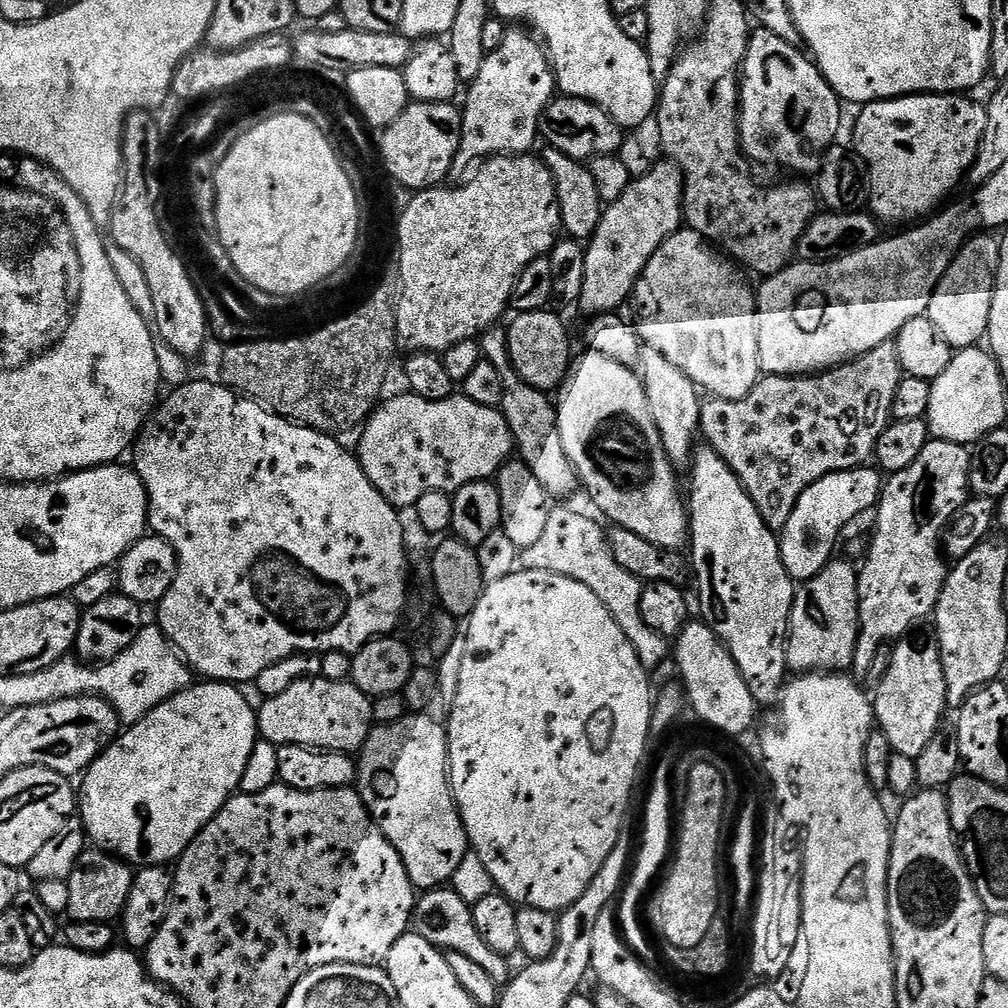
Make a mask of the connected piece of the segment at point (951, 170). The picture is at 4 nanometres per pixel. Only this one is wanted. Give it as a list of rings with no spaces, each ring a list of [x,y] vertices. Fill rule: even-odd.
[[[913,94],[897,96],[895,100],[875,100],[859,109],[854,152],[866,165],[870,211],[877,220],[885,225],[900,224],[896,226],[919,221],[935,213],[949,199],[947,196],[959,186],[960,180],[962,184],[969,168],[976,161],[978,146],[986,130],[986,107],[981,101],[979,104],[970,97],[968,94]]]

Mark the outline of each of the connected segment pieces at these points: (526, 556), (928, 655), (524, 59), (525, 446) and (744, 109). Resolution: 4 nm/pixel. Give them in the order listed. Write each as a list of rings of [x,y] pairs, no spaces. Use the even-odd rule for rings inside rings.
[[[553,507],[548,513],[546,527],[539,541],[521,551],[520,564],[530,570],[562,574],[566,578],[574,578],[574,582],[582,582],[582,586],[590,586],[590,590],[594,590],[594,594],[602,598],[602,606],[610,610],[614,622],[622,626],[626,638],[630,638],[630,646],[634,646],[642,666],[655,670],[667,656],[669,659],[669,637],[650,630],[650,626],[642,622],[640,603],[644,584],[634,574],[630,574],[630,570],[622,570],[622,566],[618,566],[618,558],[614,558],[608,544],[608,532],[600,529],[601,521],[596,520],[591,520],[572,508]]]
[[[904,638],[895,645],[896,648],[892,652],[892,661],[888,664],[888,669],[884,672],[884,677],[880,680],[880,685],[876,688],[876,696],[874,692],[874,699],[872,700],[872,711],[874,713],[875,723],[878,725],[879,731],[886,734],[886,738],[890,742],[893,752],[898,754],[906,754],[907,756],[915,758],[918,754],[922,754],[922,750],[926,750],[926,746],[934,738],[936,732],[941,731],[942,724],[940,719],[943,718],[944,712],[948,708],[946,702],[946,678],[944,677],[944,667],[942,666],[942,658],[940,657],[940,646],[939,643],[933,642],[931,639],[928,640],[912,640],[913,638]]]
[[[509,27],[498,50],[485,55],[478,76],[463,93],[462,134],[452,172],[464,172],[493,156],[531,153],[536,136],[538,140],[540,119],[557,92],[556,74],[541,41],[523,27]]]
[[[493,326],[479,337],[483,359],[488,360],[502,374],[504,383],[504,403],[502,411],[512,431],[515,451],[519,459],[530,470],[534,470],[534,478],[542,482],[549,497],[568,496],[578,488],[578,477],[570,458],[562,450],[562,434],[558,434],[556,421],[556,405],[543,392],[530,386],[516,373],[508,349],[508,333],[503,327]]]
[[[757,27],[755,31],[749,35],[748,49],[744,55],[744,63],[738,77],[740,86],[740,147],[745,157],[747,157],[753,165],[765,164],[768,168],[785,168],[788,174],[804,174],[800,172],[812,172],[812,174],[816,174],[820,171],[820,162],[824,158],[824,153],[837,143],[836,135],[840,132],[840,107],[842,107],[842,101],[840,97],[836,95],[836,91],[824,81],[824,76],[821,74],[819,68],[816,67],[815,63],[813,63],[803,51],[800,53],[800,50],[797,45],[778,38],[778,34],[774,34],[770,30],[766,30],[762,27]]]

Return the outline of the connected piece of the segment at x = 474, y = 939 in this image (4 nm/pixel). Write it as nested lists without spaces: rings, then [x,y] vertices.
[[[445,886],[425,891],[416,901],[412,924],[414,931],[422,938],[426,938],[426,942],[436,945],[445,953],[466,954],[466,958],[470,958],[470,962],[478,962],[478,966],[482,966],[496,984],[504,986],[508,983],[510,979],[509,957],[490,950],[490,946],[486,946],[486,942],[482,942],[482,934],[478,934],[478,930],[474,930],[471,907],[460,895],[452,891],[451,887]]]

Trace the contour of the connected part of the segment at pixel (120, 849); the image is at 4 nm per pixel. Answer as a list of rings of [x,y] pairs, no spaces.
[[[196,682],[184,689],[183,692],[175,694],[164,700],[154,710],[150,710],[136,724],[127,725],[117,735],[116,739],[88,765],[83,773],[84,785],[78,788],[78,818],[84,823],[84,831],[87,839],[95,847],[119,856],[121,860],[132,866],[147,866],[150,864],[171,865],[179,861],[180,855],[194,842],[194,838],[212,821],[222,810],[224,803],[234,795],[236,788],[244,780],[244,771],[252,760],[252,751],[256,748],[258,741],[258,712],[252,704],[243,696],[241,689],[234,684],[223,682]]]

